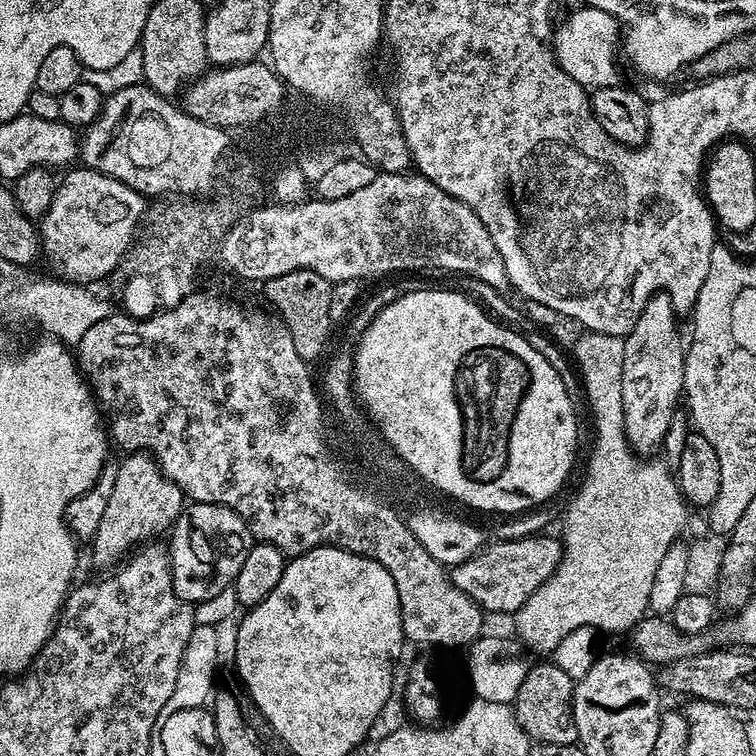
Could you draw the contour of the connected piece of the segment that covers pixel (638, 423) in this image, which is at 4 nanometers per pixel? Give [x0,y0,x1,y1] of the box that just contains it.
[622,294,686,458]

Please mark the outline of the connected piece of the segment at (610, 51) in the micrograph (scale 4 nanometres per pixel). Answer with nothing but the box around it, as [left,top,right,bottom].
[554,6,621,90]

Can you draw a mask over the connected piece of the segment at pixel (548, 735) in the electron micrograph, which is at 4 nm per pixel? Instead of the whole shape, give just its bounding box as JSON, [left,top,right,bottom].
[514,662,577,744]

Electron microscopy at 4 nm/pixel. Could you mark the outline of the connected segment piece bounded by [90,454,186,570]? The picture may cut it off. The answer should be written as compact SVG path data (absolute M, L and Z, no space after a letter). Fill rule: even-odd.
M128 454L123 458L125 460L114 468L114 491L102 514L102 522L98 522L98 530L90 537L92 560L98 567L104 568L100 570L111 569L137 546L163 537L160 535L171 529L186 507L184 491L161 474L151 456Z

